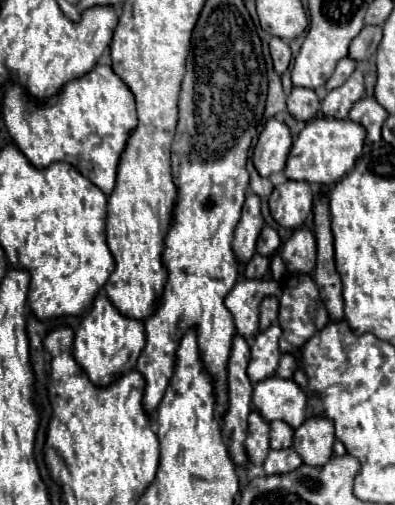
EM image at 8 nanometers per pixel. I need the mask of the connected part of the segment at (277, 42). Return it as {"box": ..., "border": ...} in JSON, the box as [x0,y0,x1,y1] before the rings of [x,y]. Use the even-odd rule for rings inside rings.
{"box":[269,38,291,74],"border":[[[271,38],[269,40],[269,50],[271,50],[271,58],[273,58],[273,66],[277,74],[283,74],[289,68],[291,62],[291,50],[289,44],[283,42],[281,38]]]}

